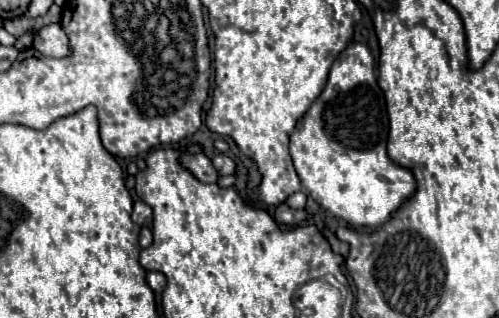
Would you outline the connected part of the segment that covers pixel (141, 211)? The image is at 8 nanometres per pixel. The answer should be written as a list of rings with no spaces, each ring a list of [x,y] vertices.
[[[136,201],[134,211],[132,211],[132,221],[138,223],[140,227],[150,227],[152,225],[152,209],[144,201]]]

